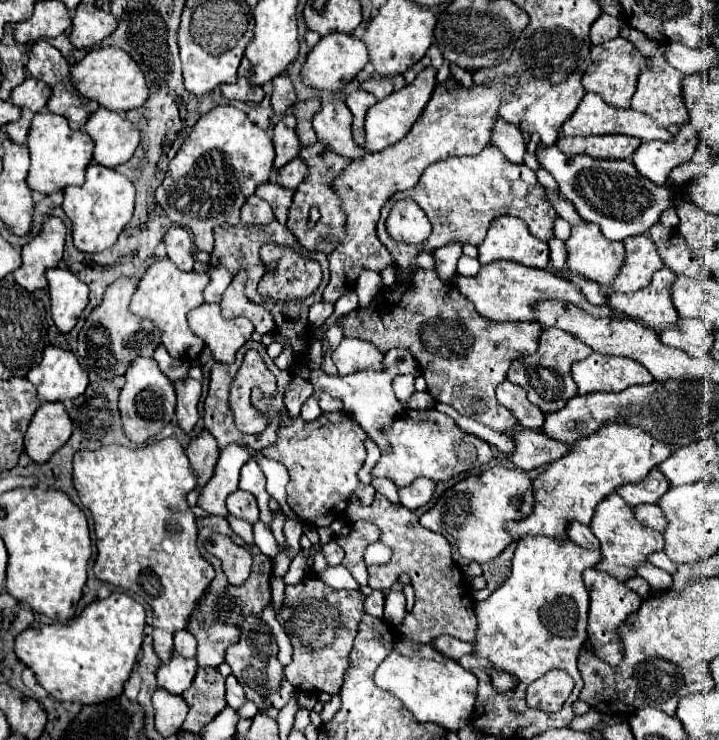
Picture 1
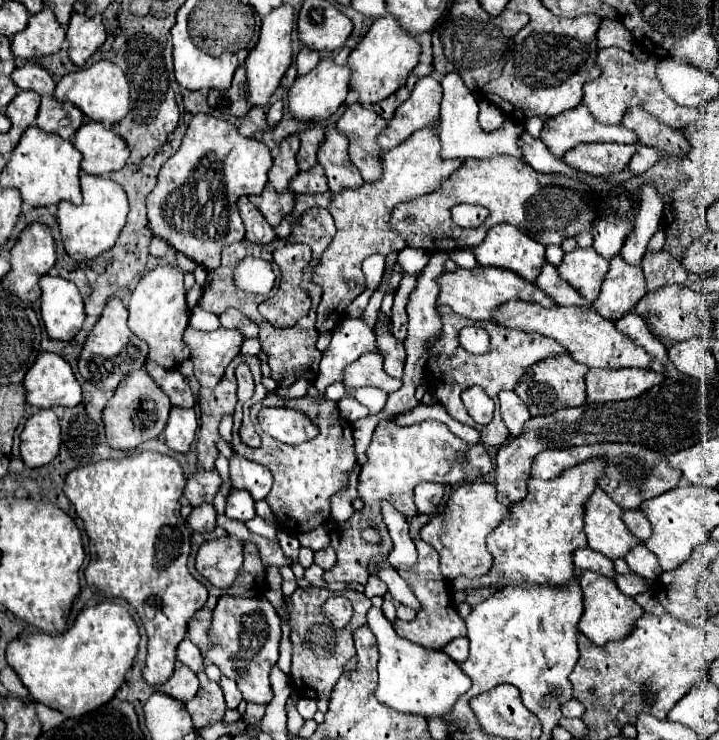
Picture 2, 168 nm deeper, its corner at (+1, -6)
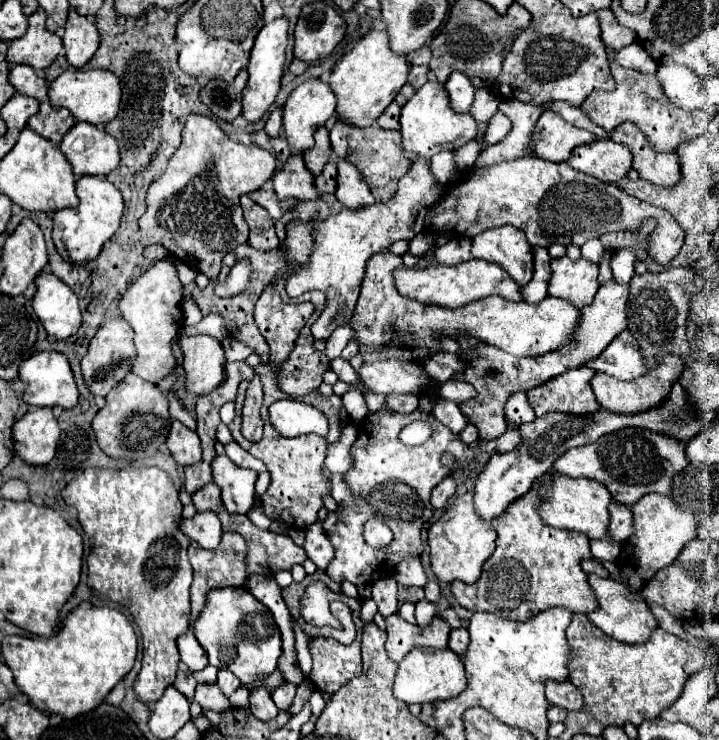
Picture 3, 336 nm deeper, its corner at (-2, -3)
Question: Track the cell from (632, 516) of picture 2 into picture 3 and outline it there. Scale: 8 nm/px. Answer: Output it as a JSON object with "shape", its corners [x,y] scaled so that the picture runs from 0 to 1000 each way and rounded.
{"shape":[[[851,678],[848,681],[848,714],[851,714],[851,724],[854,730],[871,732],[882,719],[882,695],[873,684]]]}

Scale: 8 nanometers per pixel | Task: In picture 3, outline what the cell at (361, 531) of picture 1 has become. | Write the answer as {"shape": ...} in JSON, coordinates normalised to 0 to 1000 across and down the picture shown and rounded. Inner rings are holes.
{"shape":[[[531,554],[523,559],[512,559],[501,576],[501,589],[490,603],[492,630],[481,641],[481,651],[495,665],[492,684],[470,684],[467,692],[456,695],[451,703],[451,719],[459,727],[467,751],[453,768],[453,776],[465,786],[490,786],[490,789],[517,789],[537,776],[548,776],[551,762],[562,751],[584,751],[584,714],[601,697],[598,662],[612,654],[629,636],[615,627],[615,614],[626,611],[633,616],[633,635],[662,624],[662,611],[654,600],[643,597],[637,586],[626,584],[615,570],[609,570],[601,559],[590,559],[576,554],[570,559],[534,559]],[[576,568],[592,568],[601,573],[601,592],[587,603],[562,603],[554,592],[556,581]],[[517,697],[542,700],[542,716],[548,719],[545,735],[534,743],[515,741],[503,727],[503,711]]]}

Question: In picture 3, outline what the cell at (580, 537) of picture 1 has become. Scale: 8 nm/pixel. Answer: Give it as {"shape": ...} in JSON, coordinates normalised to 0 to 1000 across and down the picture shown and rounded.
{"shape":[[[818,754],[818,757],[809,757],[809,770],[815,773],[815,776],[821,776],[821,773],[829,773],[829,776],[834,776],[834,778],[846,778],[846,770],[834,762],[834,759],[829,759],[829,757],[823,757],[823,754]]]}

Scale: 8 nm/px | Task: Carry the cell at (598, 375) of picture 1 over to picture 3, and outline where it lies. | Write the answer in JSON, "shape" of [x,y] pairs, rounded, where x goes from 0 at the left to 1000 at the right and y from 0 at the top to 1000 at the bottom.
{"shape":[[[929,478],[926,484],[921,484],[918,489],[912,489],[912,497],[904,500],[882,511],[882,514],[860,514],[854,508],[846,508],[846,505],[829,505],[821,519],[823,519],[823,527],[829,532],[829,541],[837,551],[846,551],[851,557],[890,557],[896,551],[907,551],[912,546],[918,546],[918,541],[924,541],[929,535],[929,524],[935,524],[935,519],[946,511],[951,500],[951,486],[946,481],[937,481],[937,478]]]}

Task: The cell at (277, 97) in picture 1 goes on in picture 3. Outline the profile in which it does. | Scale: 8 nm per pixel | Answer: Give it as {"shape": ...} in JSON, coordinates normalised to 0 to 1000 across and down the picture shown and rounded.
{"shape":[[[387,143],[387,146],[381,146],[378,151],[376,151],[376,157],[373,157],[373,165],[370,165],[370,181],[373,184],[387,184],[387,178],[389,178],[389,173],[392,173],[392,146]]]}

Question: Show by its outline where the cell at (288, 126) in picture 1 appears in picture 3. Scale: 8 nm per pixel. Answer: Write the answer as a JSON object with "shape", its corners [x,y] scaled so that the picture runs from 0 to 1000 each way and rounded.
{"shape":[[[417,205],[406,208],[395,219],[395,224],[387,232],[381,232],[381,238],[378,238],[381,259],[387,262],[389,270],[395,270],[401,265],[406,265],[412,270],[437,270],[437,268],[442,268],[442,259],[437,257],[434,243],[437,243],[437,238],[423,224],[423,216],[420,216]]]}

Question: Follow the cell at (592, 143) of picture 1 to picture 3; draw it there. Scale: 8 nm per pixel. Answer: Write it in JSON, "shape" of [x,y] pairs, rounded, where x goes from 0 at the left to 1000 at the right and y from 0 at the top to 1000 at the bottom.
{"shape":[[[829,189],[796,203],[790,222],[812,235],[823,235],[837,246],[862,246],[879,227],[879,205],[871,195],[854,189]]]}

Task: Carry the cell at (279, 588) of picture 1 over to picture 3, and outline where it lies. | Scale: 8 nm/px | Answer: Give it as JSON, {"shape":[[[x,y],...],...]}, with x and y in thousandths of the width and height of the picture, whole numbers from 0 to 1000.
{"shape":[[[364,927],[350,932],[350,938],[348,938],[348,959],[350,959],[350,965],[356,970],[362,970],[367,976],[387,968],[387,957],[384,957],[373,930],[364,930]]]}

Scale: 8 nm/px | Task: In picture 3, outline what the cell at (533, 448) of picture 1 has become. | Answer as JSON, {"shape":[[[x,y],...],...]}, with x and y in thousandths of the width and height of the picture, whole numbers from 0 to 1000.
{"shape":[[[868,578],[862,584],[851,584],[846,589],[837,589],[834,595],[793,605],[787,608],[765,632],[765,638],[790,643],[790,646],[821,646],[832,649],[834,654],[846,657],[851,673],[860,681],[879,684],[893,670],[912,665],[912,668],[932,668],[935,665],[935,649],[937,641],[949,638],[957,630],[957,622],[951,616],[951,605],[940,600],[940,595],[896,584],[890,578]]]}

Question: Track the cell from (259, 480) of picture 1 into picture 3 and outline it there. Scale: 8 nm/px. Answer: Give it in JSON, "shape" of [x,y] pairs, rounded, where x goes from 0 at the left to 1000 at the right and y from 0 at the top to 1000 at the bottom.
{"shape":[[[328,597],[314,600],[314,616],[317,616],[328,630],[334,630],[334,632],[348,632],[348,635],[353,635],[353,638],[359,638],[359,641],[373,638],[373,632],[364,627],[364,622],[348,616],[348,614],[345,614],[339,605],[334,605]]]}

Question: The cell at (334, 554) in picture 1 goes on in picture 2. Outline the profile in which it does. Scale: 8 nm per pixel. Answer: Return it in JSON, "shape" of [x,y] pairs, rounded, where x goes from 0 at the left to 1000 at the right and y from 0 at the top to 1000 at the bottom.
{"shape":[[[449,739],[446,745],[438,745],[438,761],[446,766],[446,769],[460,769],[463,761],[466,761],[466,745],[463,739]]]}

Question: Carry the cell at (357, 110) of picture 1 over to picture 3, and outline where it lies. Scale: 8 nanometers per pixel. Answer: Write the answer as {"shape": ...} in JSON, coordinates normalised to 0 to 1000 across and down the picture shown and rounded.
{"shape":[[[467,162],[465,173],[459,176],[459,192],[467,211],[484,214],[495,227],[501,227],[509,249],[515,251],[523,270],[540,270],[545,259],[551,259],[551,249],[562,232],[567,232],[573,216],[556,200],[556,178],[554,176],[534,176],[526,168],[512,173],[501,173],[484,168],[478,162]]]}

